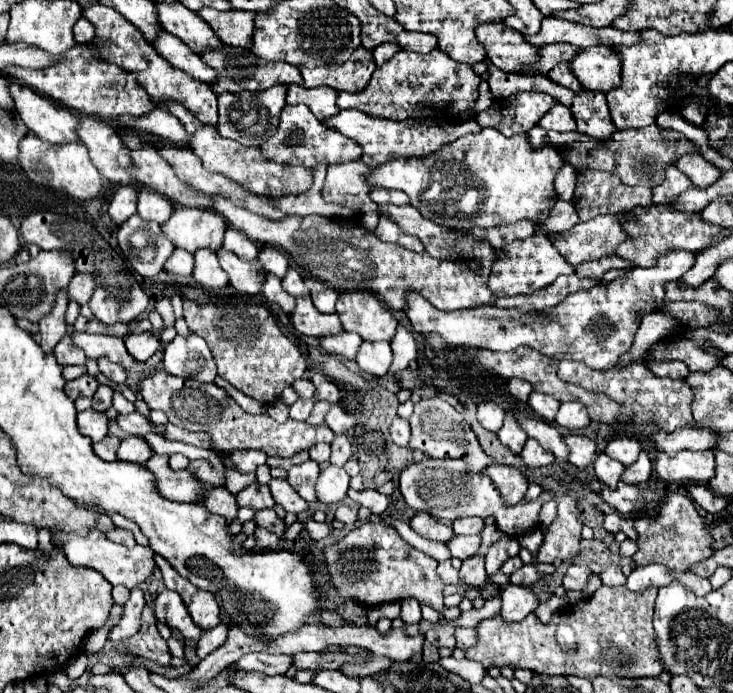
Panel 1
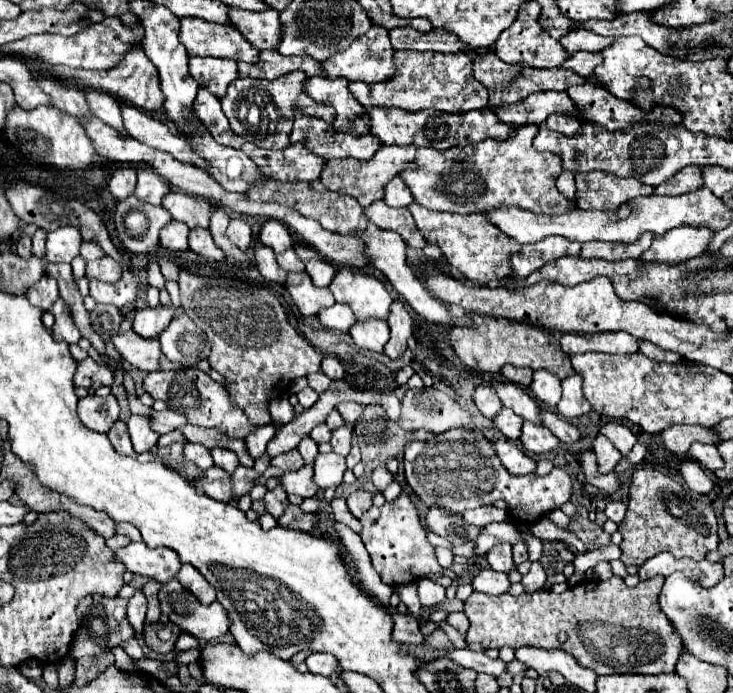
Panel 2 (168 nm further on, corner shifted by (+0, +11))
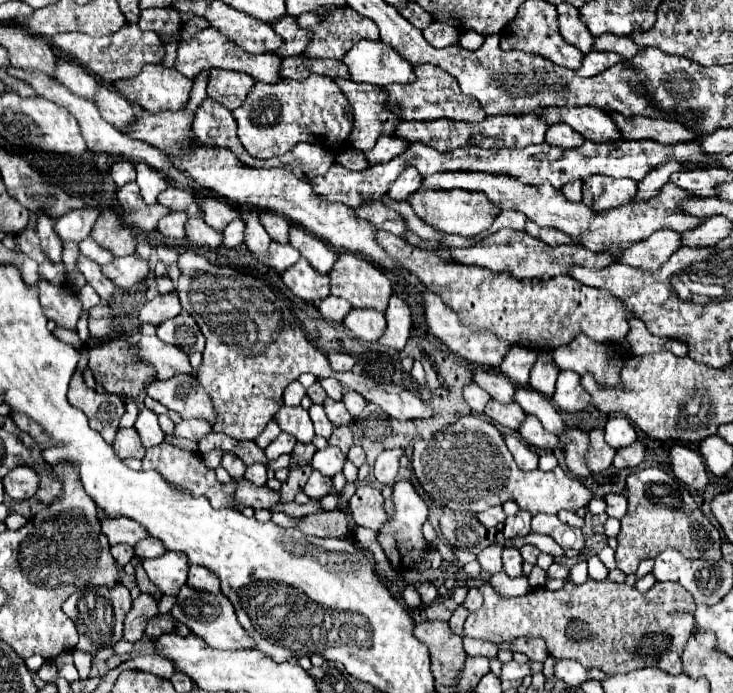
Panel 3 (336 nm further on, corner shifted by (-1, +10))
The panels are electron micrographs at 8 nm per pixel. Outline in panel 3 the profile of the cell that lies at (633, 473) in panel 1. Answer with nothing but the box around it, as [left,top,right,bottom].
[614,442,644,470]

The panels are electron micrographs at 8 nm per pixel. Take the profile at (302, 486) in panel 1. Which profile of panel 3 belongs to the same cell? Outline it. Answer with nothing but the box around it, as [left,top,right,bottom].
[274,406,314,444]

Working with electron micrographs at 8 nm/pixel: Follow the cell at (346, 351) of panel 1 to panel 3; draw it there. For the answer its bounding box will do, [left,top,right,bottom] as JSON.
[318,296,352,324]

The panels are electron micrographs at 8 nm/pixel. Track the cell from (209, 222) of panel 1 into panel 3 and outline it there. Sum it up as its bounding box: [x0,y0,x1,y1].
[158,186,202,218]

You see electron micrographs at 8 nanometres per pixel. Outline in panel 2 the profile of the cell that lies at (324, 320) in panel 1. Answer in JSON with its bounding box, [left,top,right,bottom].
[287,271,335,317]

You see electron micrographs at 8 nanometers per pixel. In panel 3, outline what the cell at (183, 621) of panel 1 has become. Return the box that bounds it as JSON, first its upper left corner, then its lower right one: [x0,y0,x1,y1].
[170,586,254,650]

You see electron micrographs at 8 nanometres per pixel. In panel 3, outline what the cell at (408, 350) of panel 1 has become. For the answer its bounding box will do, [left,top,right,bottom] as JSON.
[378,296,412,350]

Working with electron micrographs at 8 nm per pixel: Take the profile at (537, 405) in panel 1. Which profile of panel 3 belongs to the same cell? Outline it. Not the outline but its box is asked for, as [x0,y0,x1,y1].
[530,358,558,398]

